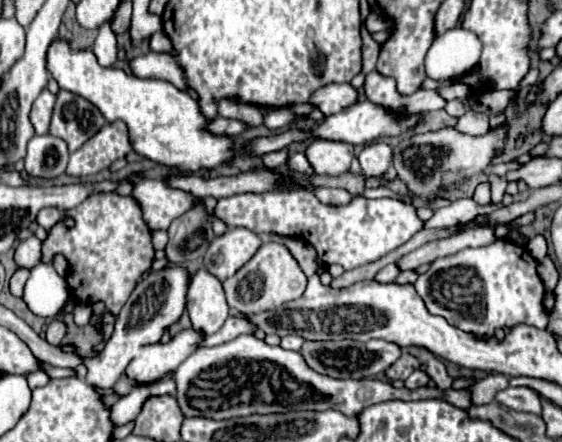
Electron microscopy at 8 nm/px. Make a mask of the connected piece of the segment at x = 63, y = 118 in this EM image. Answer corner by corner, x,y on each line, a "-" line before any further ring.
60,89
56,95
50,133
62,137
68,143
68,149
76,151
104,125
104,121
100,109
90,101
72,91

